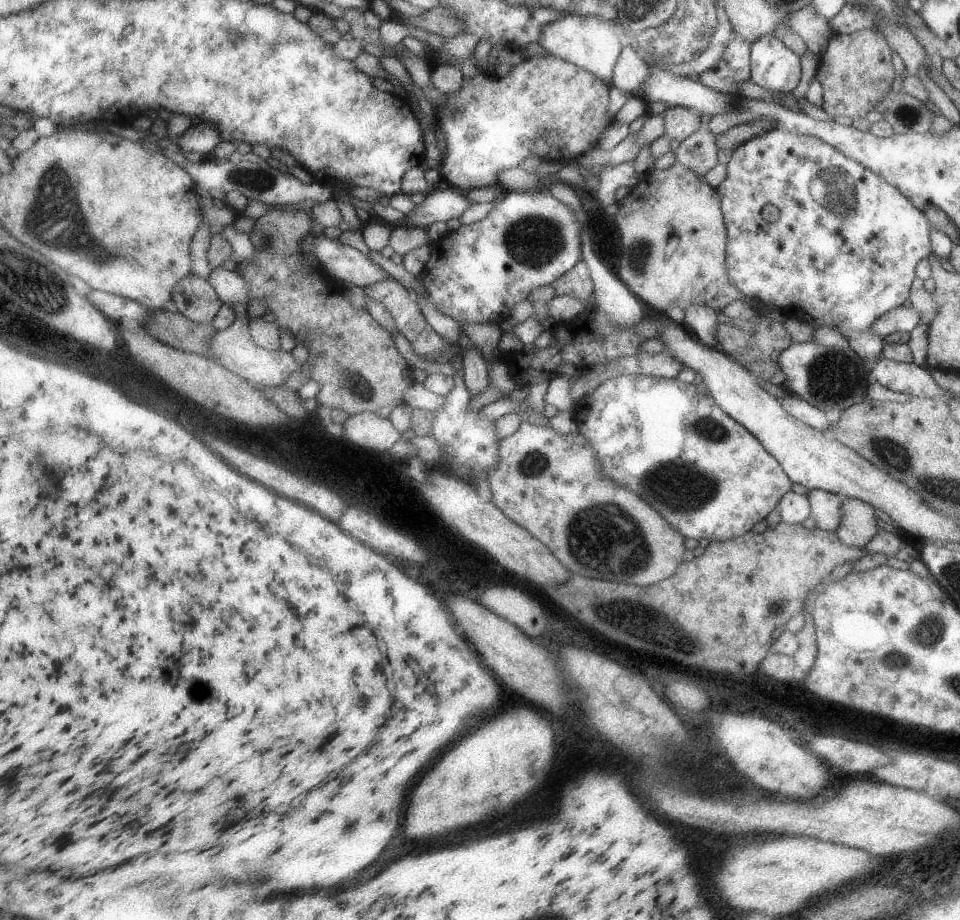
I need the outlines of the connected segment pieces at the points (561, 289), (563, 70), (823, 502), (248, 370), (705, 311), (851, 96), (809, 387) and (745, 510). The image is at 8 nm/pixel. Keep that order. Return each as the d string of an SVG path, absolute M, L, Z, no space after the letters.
M582 259L567 275L564 275L556 284L556 296L573 294L579 296L590 309L595 309L596 303L590 303L590 295L595 290L595 286L588 268L588 263Z
M547 53L543 56L526 58L522 63L513 67L508 76L500 77L494 71L484 71L480 75L465 80L464 88L460 92L449 94L451 99L451 110L446 109L440 116L439 126L442 128L447 138L447 157L444 159L441 171L444 178L454 184L459 190L481 189L484 187L493 187L500 184L500 175L506 169L519 167L524 160L530 156L539 156L544 161L553 161L559 163L559 166L569 164L570 162L584 162L588 151L592 151L606 132L606 128L612 124L614 118L608 114L610 87L606 81L591 73L588 69L582 68L576 63L570 62L565 58L556 56L554 53Z
M809 489L806 496L817 527L835 532L841 519L840 507L844 498L822 489Z
M237 318L237 321L230 328L219 331L213 340L215 358L218 358L224 366L232 369L242 378L259 387L285 386L285 382L296 370L302 370L303 364L294 351L287 351L286 349L269 351L260 346L253 337L250 323L250 320Z
M692 305L685 310L683 325L707 347L720 348L717 328L719 312L704 305Z
M876 27L841 35L832 34L828 46L820 54L815 76L823 87L822 109L834 120L839 117L850 117L853 120L866 118L866 114L875 110L875 106L898 84L893 52L885 34Z
M808 341L807 343L792 342L787 349L779 354L779 365L785 374L783 388L788 393L803 398L825 413L829 410L838 410L838 412L843 413L851 406L864 402L867 388L873 380L864 364L863 358L852 347L827 347L816 344L814 341Z
M622 375L604 381L590 396L580 400L575 410L575 420L578 423L580 433L589 440L592 450L596 452L599 466L602 472L612 479L617 485L626 487L643 497L652 508L664 516L668 524L672 524L684 538L694 540L725 541L746 534L761 520L764 520L779 503L779 500L790 490L792 481L780 463L762 446L762 443L744 428L737 420L734 420L719 404L716 404L712 395L698 393L694 383L684 383L677 378L653 377L648 375Z

